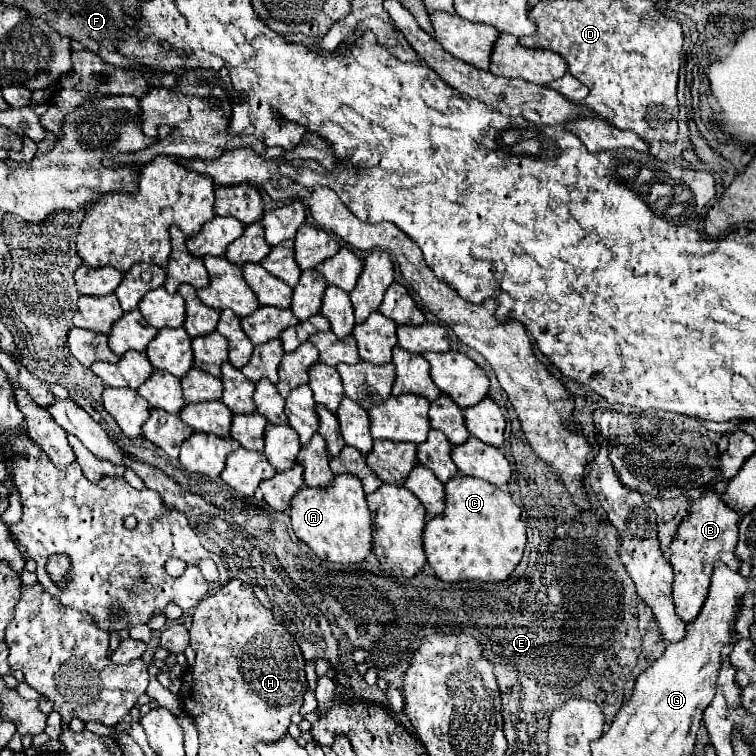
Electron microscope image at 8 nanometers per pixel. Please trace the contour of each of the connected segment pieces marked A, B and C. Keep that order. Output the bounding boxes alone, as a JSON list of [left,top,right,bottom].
[[290,474,372,564],[670,490,740,624],[424,474,526,584]]

